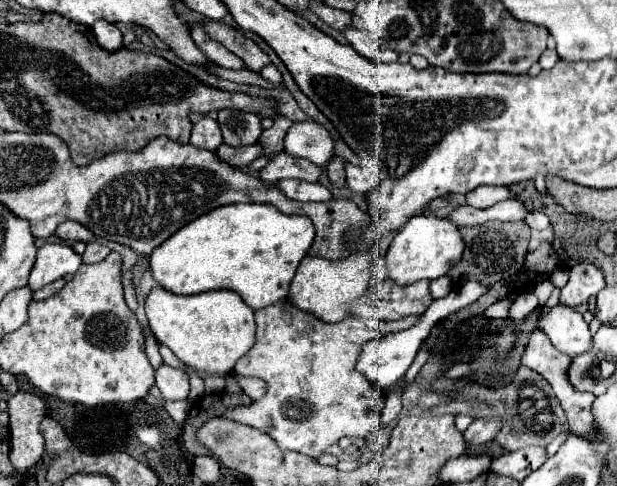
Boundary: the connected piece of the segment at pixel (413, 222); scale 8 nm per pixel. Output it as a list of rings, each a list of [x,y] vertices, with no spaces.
[[[415,215],[397,231],[385,255],[387,277],[395,279],[399,285],[409,285],[419,279],[437,279],[461,261],[463,249],[465,245],[459,235],[459,227],[453,221],[449,223],[447,217]]]

